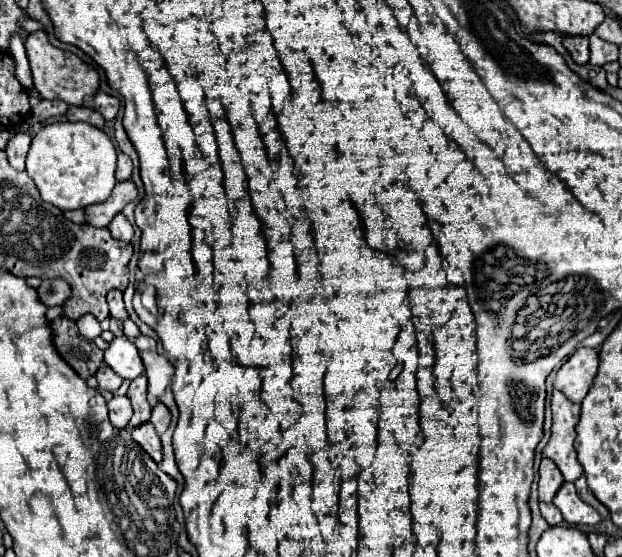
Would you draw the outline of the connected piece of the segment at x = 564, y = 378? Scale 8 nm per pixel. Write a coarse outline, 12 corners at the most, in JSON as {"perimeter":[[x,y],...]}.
{"perimeter":[[577,349],[555,389],[581,403],[597,375],[599,349]]}

